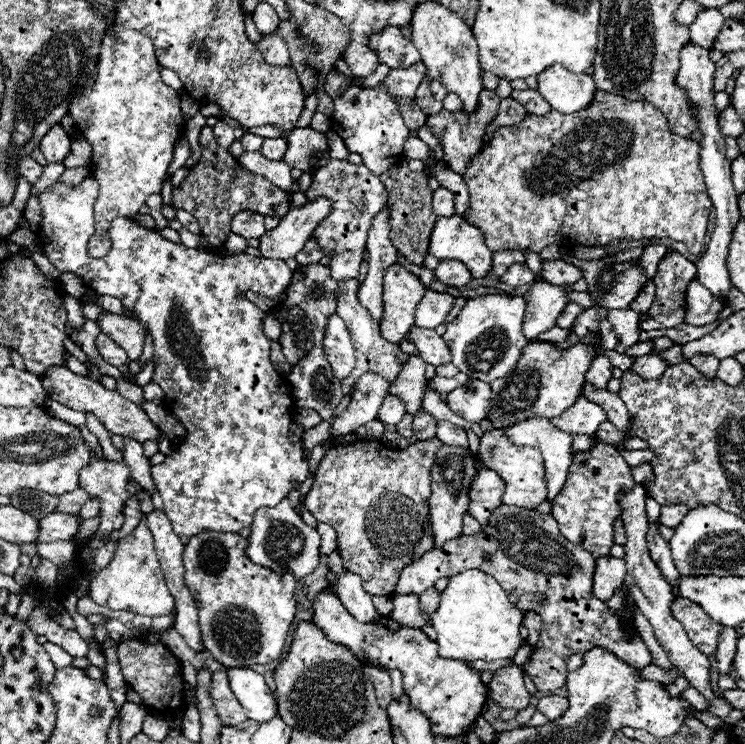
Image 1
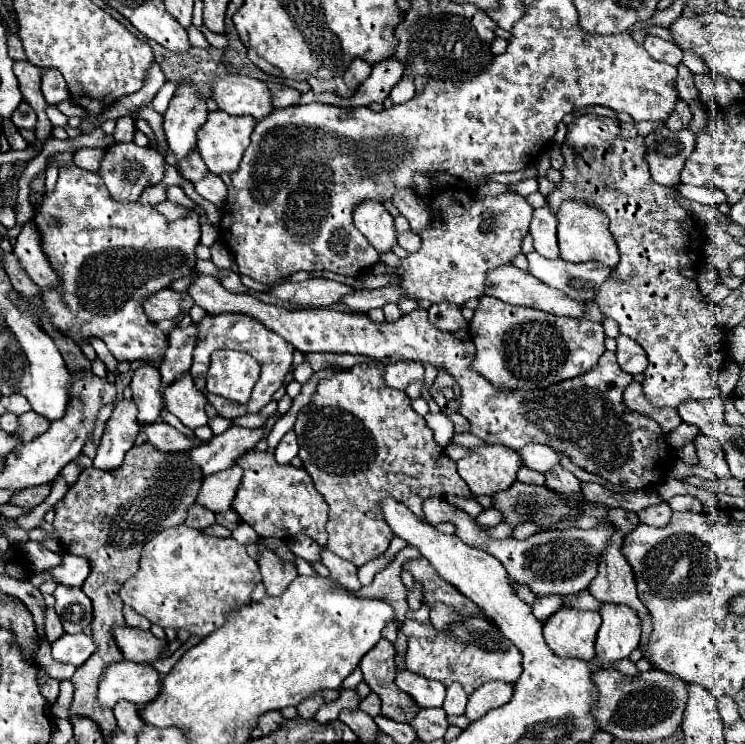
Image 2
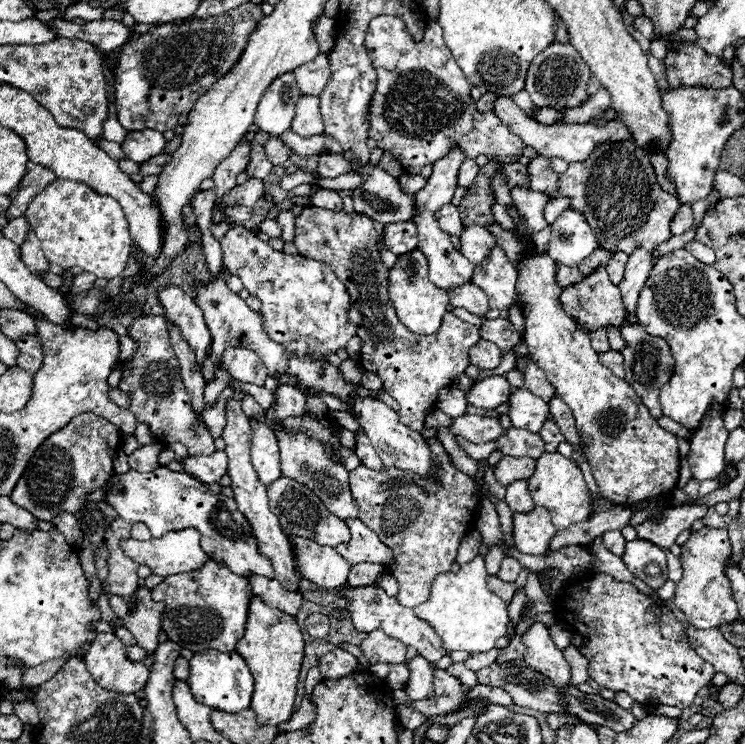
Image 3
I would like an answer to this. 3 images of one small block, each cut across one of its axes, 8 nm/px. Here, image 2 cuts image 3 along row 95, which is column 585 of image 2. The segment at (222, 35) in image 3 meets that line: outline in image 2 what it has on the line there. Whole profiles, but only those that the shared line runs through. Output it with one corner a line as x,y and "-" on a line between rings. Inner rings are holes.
596,114
574,118
568,124
568,134
562,142
562,180
548,196
548,206
552,214
558,214
562,202
580,200
600,208
610,218
610,234
618,244
620,262
614,268
614,276
600,286
594,300
598,306
602,306
606,318
612,318
620,324
622,334
644,346
650,360
648,368
644,370
644,396
654,408
676,410
684,400
704,400
716,398
720,394
716,376
728,362
728,344
726,330
722,330
722,326
718,326
714,320
696,280
682,274
684,268
694,268
698,262
698,224
694,216
676,200
676,190
658,186
650,178
650,170
646,166
644,138
660,126
664,126
664,122
618,122
616,118

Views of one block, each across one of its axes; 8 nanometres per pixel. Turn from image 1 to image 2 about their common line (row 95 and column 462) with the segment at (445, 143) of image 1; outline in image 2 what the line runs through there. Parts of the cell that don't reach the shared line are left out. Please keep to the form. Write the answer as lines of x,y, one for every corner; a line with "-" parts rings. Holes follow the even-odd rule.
356,364
350,370
340,370
338,374
320,380
310,402
300,410
294,432
300,446
298,456
306,472
312,476
316,490
324,496
330,508
326,546
340,558
350,560
354,566
364,566
368,560
384,554
394,538
390,526
386,526
386,520
374,506
378,498
398,498
422,518
422,502
426,498
446,494
456,494
462,498
470,496
466,482
456,472
456,462
450,458
444,460
444,450
436,446
432,430
426,426
424,418
412,410
406,392
382,386
382,364

